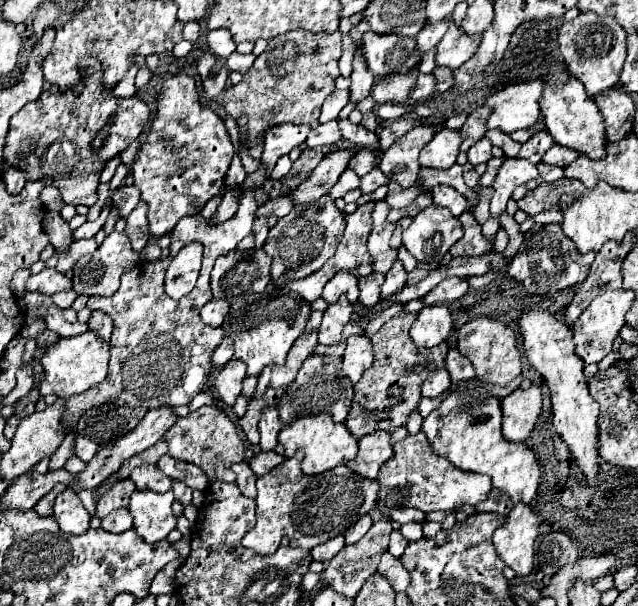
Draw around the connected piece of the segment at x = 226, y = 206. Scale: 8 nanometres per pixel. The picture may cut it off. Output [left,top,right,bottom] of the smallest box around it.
[209,189,239,225]

